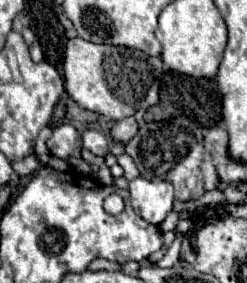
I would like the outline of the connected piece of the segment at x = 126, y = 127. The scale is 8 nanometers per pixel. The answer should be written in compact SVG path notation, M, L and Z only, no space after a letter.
M126 117L122 121L118 121L114 127L112 127L112 137L122 141L122 143L128 143L136 133L138 133L138 123L134 117Z

